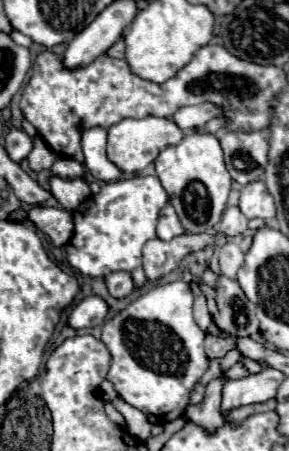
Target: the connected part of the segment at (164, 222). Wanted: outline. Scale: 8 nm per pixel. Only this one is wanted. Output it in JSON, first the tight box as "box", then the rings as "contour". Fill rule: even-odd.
{"box":[156,204,184,240],"contour":[[[166,204],[162,210],[160,210],[160,218],[158,218],[158,228],[156,228],[156,234],[162,238],[162,240],[170,240],[174,236],[180,236],[184,234],[184,228],[174,212],[174,208],[170,204]]]}

